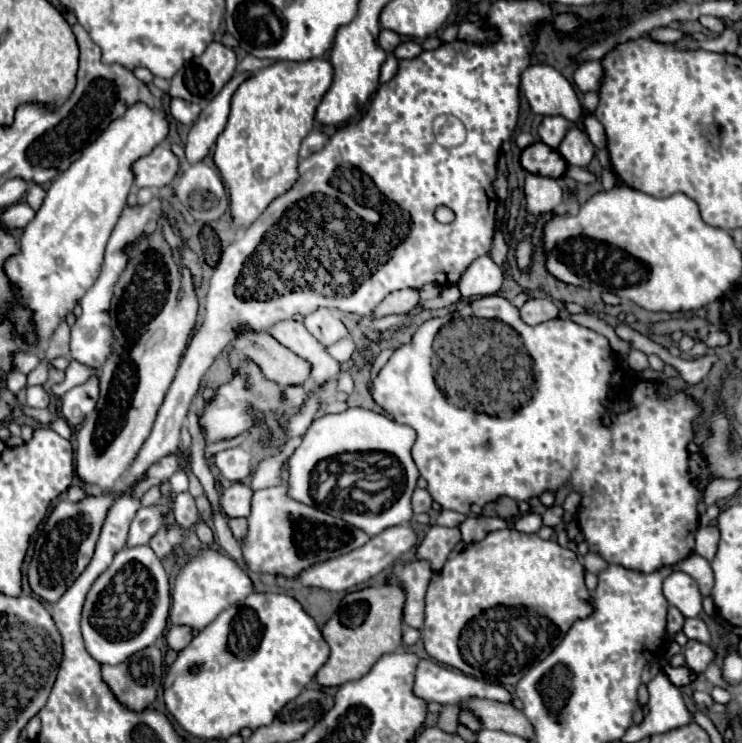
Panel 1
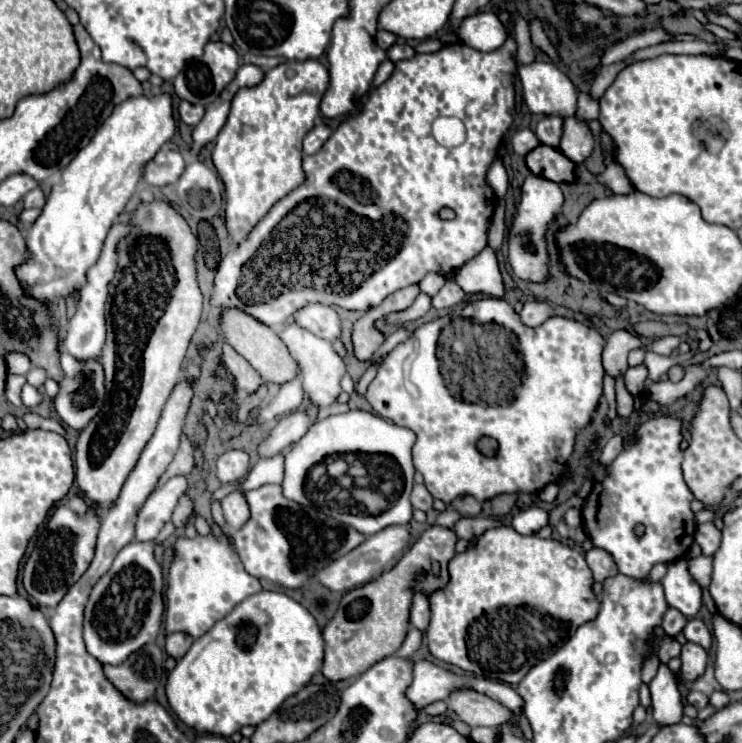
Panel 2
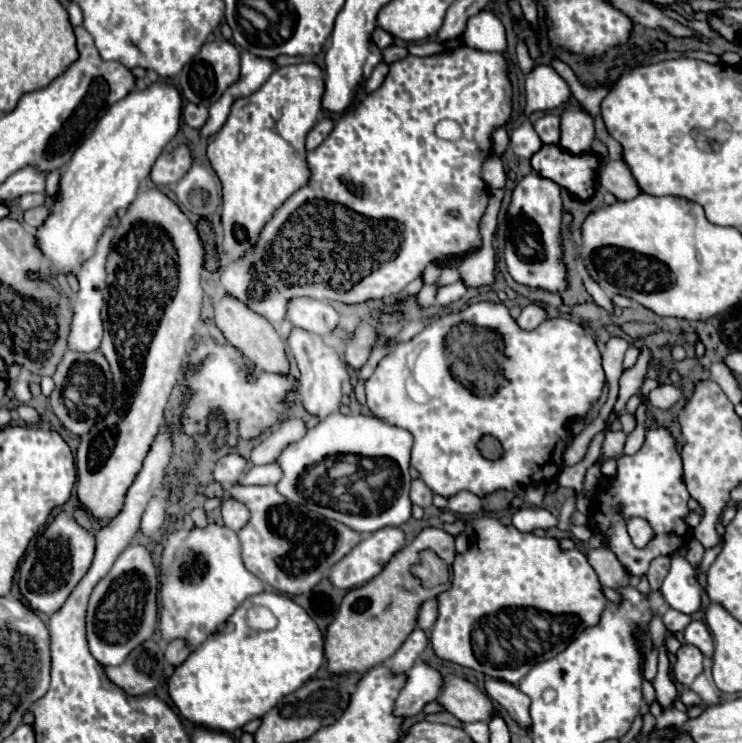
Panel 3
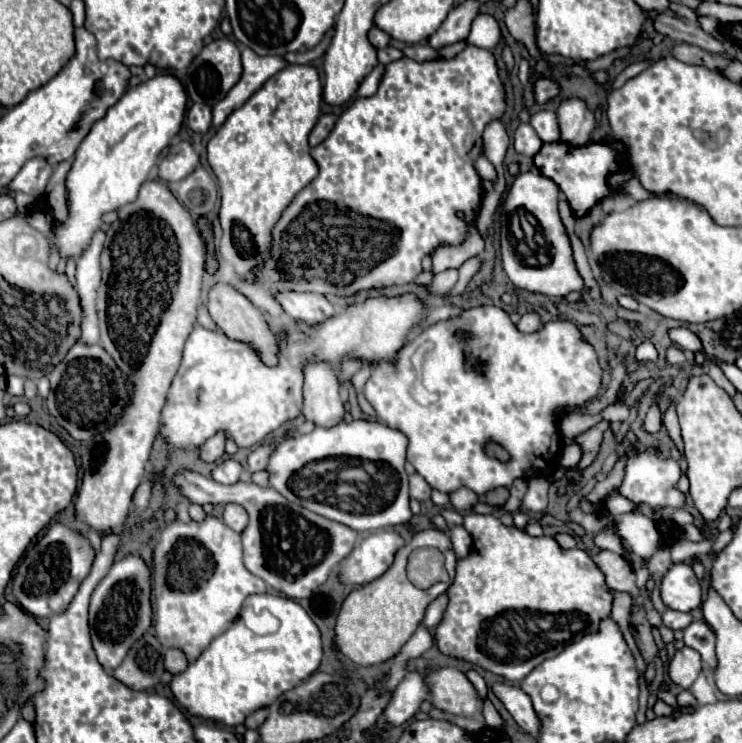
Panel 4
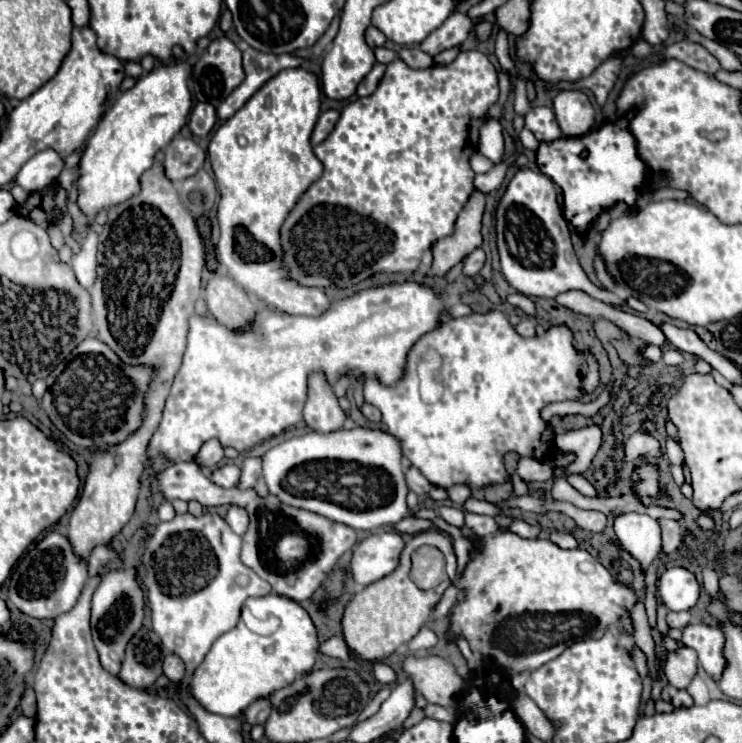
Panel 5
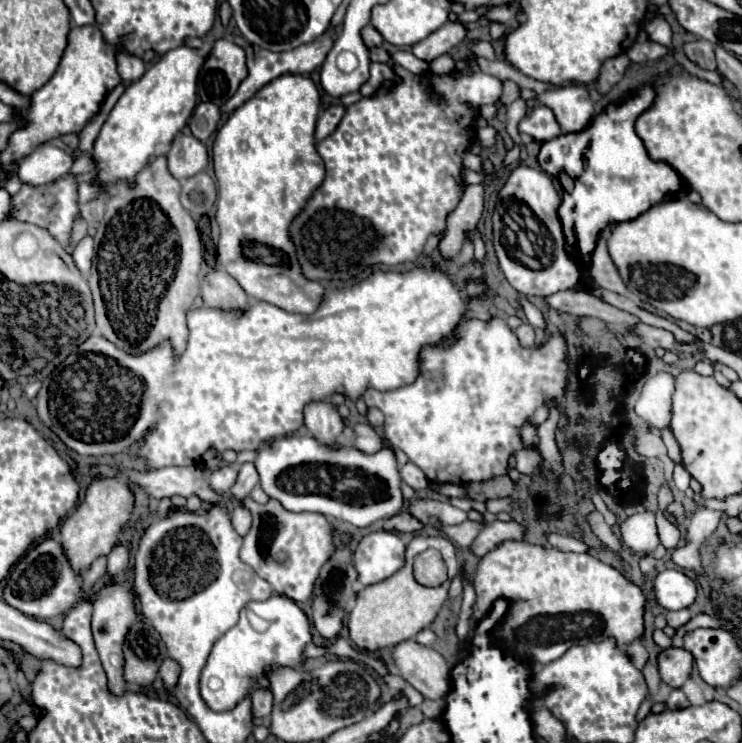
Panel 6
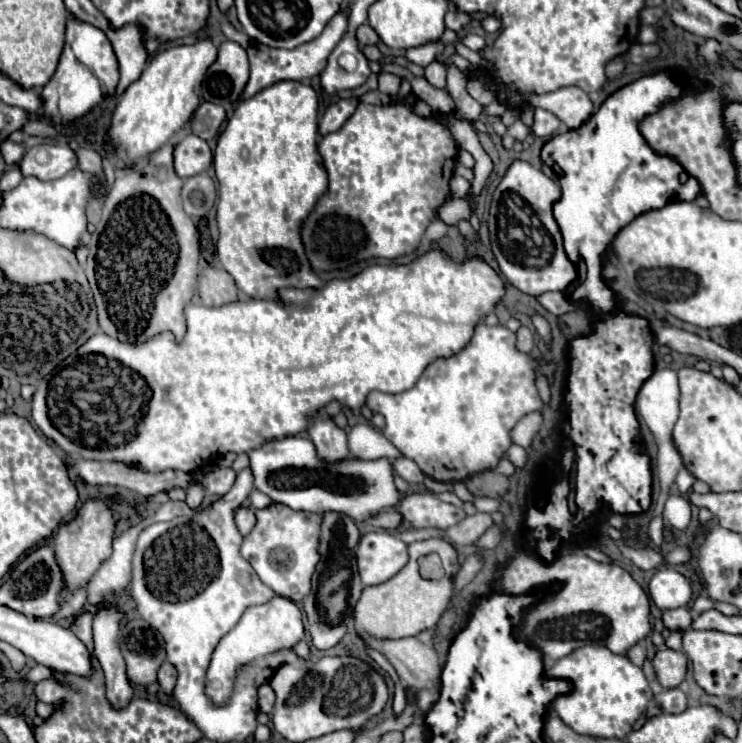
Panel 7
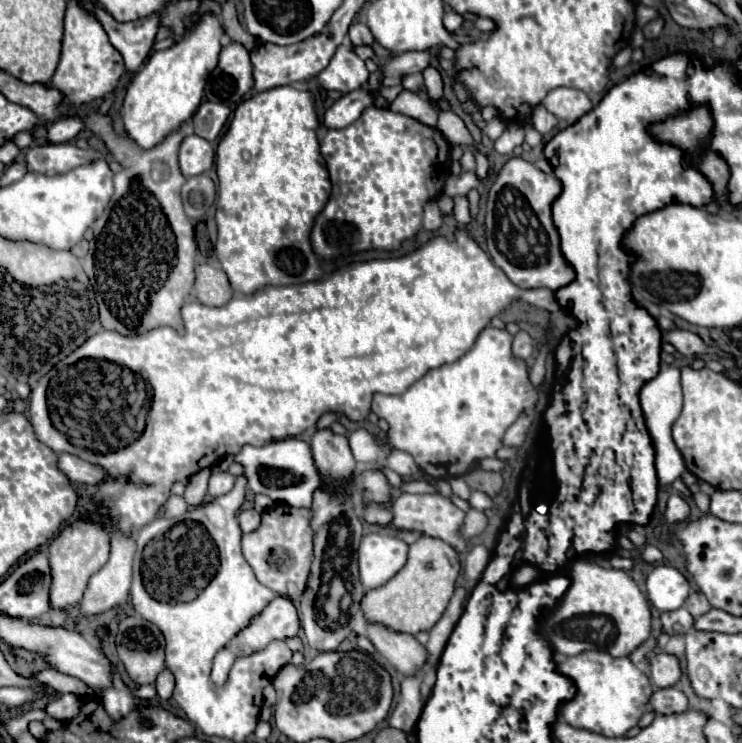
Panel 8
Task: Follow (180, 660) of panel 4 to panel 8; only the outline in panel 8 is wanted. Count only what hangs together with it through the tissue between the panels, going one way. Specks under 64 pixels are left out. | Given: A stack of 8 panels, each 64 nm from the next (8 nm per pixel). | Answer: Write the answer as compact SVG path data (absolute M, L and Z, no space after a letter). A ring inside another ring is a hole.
M162 670L156 678L156 692L162 700L168 700L174 692L174 678L172 678L172 672L170 670Z

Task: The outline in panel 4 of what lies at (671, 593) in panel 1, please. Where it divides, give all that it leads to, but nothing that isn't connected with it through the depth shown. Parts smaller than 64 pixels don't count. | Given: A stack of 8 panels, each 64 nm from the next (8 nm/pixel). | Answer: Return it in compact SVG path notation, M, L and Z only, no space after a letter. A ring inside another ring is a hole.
M672 564L660 584L662 600L668 608L690 612L700 606L700 582L688 564Z

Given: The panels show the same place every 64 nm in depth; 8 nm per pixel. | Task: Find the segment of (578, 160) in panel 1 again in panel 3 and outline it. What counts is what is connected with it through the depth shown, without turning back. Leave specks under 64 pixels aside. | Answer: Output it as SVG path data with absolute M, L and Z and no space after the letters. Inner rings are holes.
M564 108L560 116L560 146L572 154L588 152L594 140L594 118L582 108Z

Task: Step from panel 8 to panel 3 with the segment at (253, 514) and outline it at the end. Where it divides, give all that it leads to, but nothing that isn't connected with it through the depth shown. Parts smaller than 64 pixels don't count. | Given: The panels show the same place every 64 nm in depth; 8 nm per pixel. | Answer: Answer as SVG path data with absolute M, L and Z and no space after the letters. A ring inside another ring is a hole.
M226 498L222 500L222 518L230 530L238 532L248 522L250 512L242 502L236 502L234 498Z

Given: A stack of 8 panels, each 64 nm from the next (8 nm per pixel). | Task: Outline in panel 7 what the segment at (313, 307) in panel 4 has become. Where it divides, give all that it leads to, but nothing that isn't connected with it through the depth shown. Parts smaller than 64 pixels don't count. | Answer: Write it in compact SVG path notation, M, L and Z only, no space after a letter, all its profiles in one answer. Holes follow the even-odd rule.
M278 82L256 96L242 100L228 120L214 150L214 168L218 178L218 260L234 278L238 290L248 298L264 298L280 286L322 286L320 276L312 270L300 228L304 218L314 210L318 198L328 188L328 174L316 148L318 134L318 98L312 86L298 82Z

